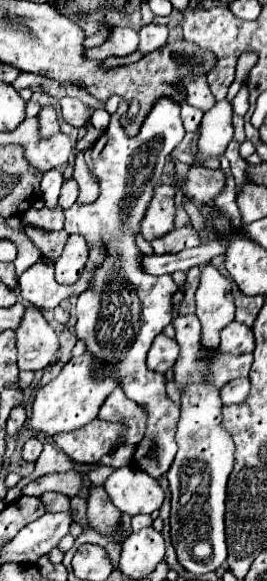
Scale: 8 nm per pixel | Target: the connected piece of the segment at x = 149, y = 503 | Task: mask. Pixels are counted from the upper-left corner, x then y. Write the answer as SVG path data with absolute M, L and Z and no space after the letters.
M131 465L113 471L105 481L105 491L111 503L127 515L153 513L165 499L161 485L153 477L147 477L147 473L135 471Z

